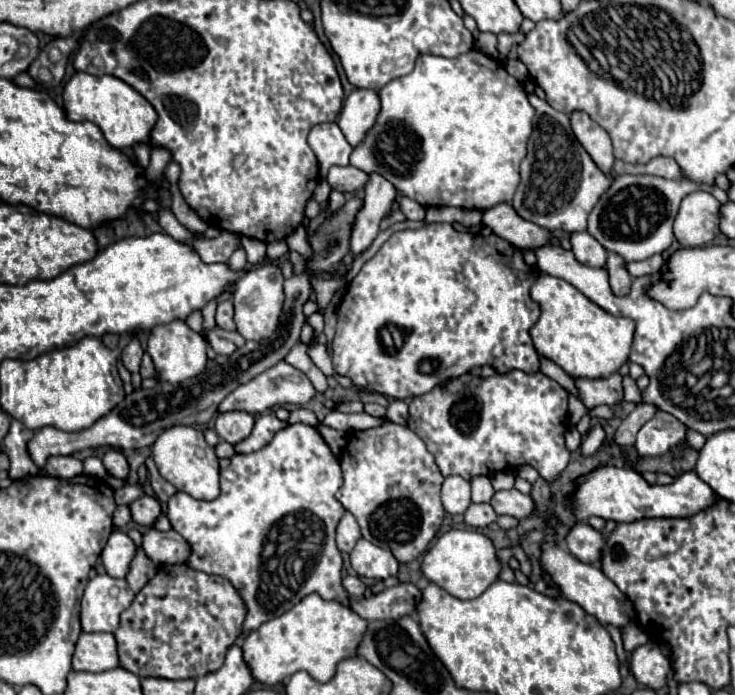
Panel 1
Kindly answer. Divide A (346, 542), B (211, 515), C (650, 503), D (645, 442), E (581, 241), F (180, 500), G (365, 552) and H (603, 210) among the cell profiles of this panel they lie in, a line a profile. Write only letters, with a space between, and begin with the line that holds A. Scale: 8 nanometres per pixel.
A
B F
C
D
E
G
H

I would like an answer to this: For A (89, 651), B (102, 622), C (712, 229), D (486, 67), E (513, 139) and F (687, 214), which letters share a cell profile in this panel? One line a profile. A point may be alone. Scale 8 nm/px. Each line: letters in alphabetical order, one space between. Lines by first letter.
A
B
C F
D E

